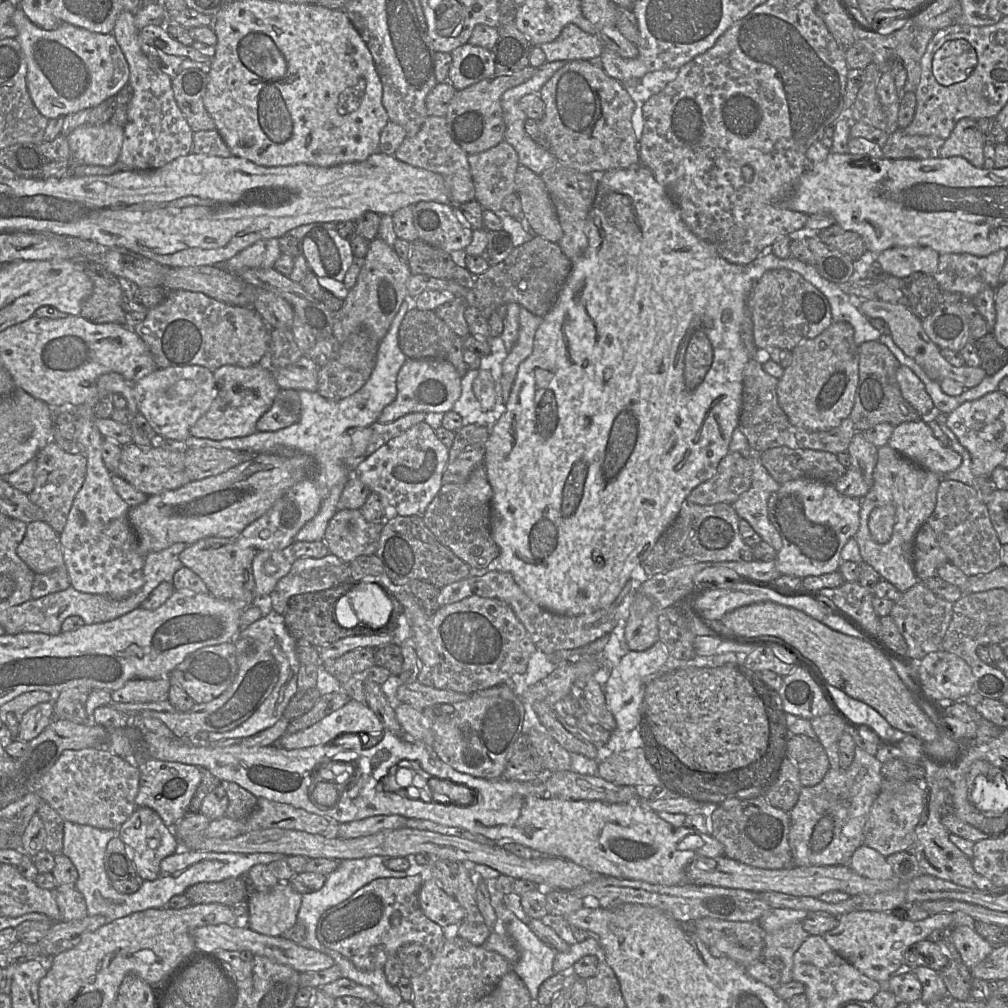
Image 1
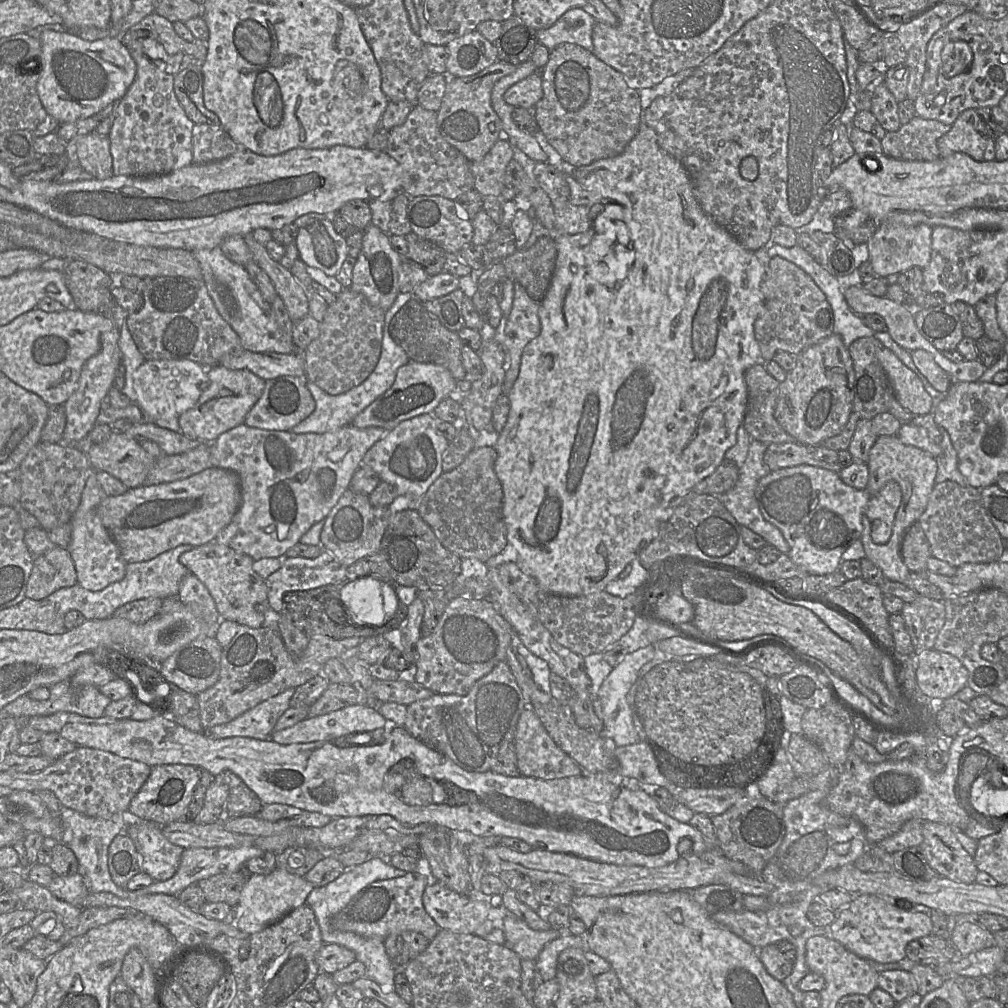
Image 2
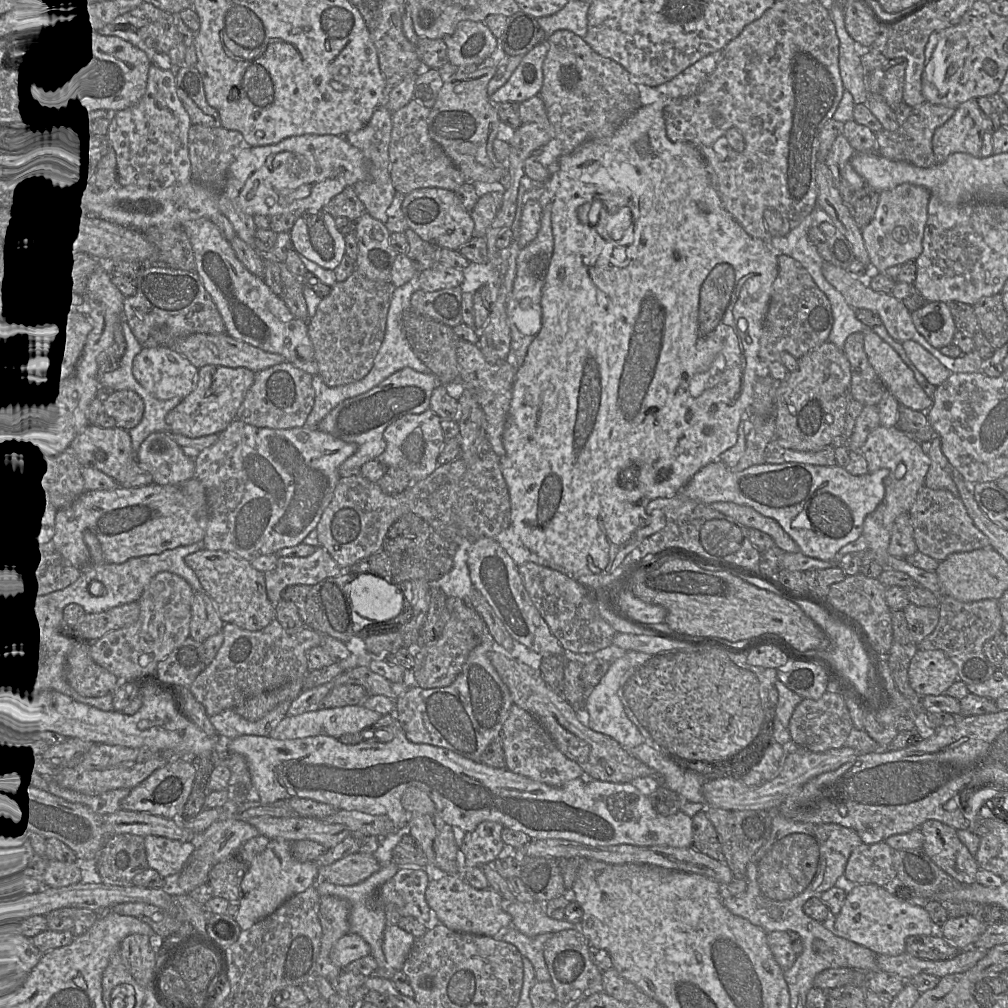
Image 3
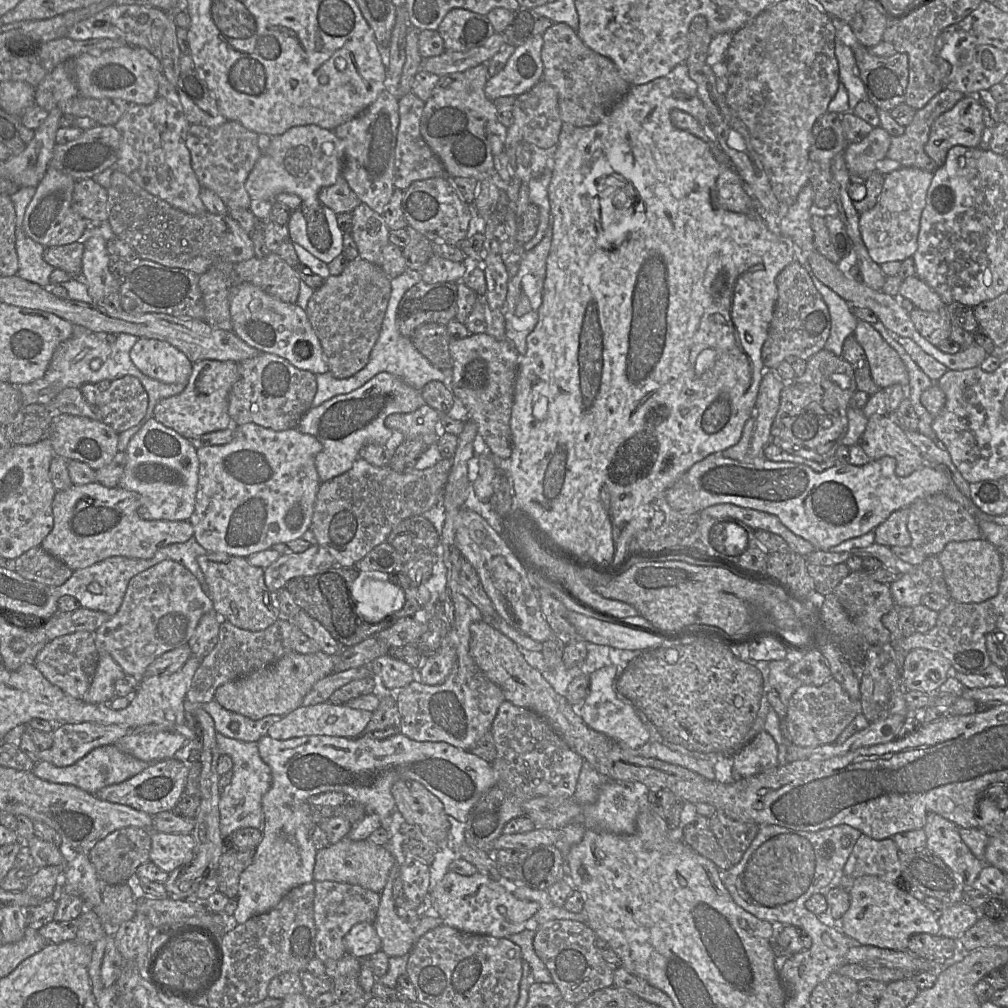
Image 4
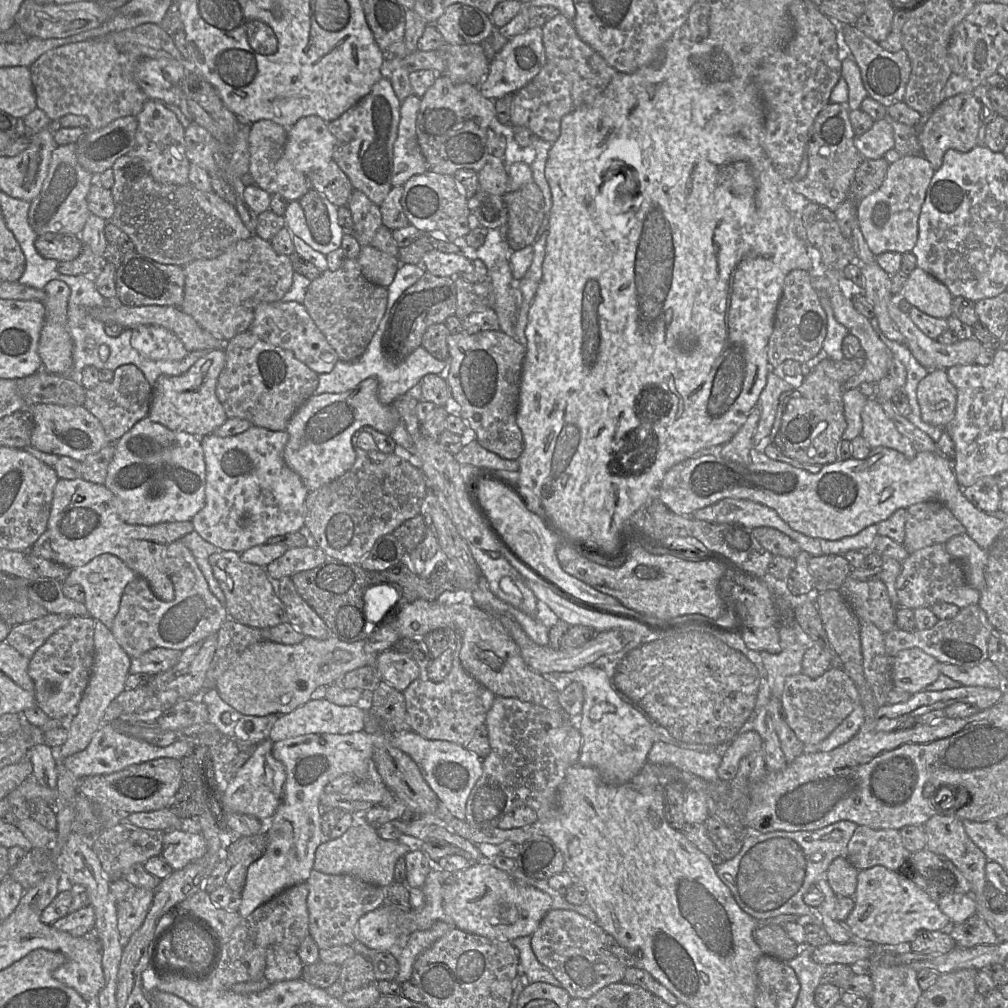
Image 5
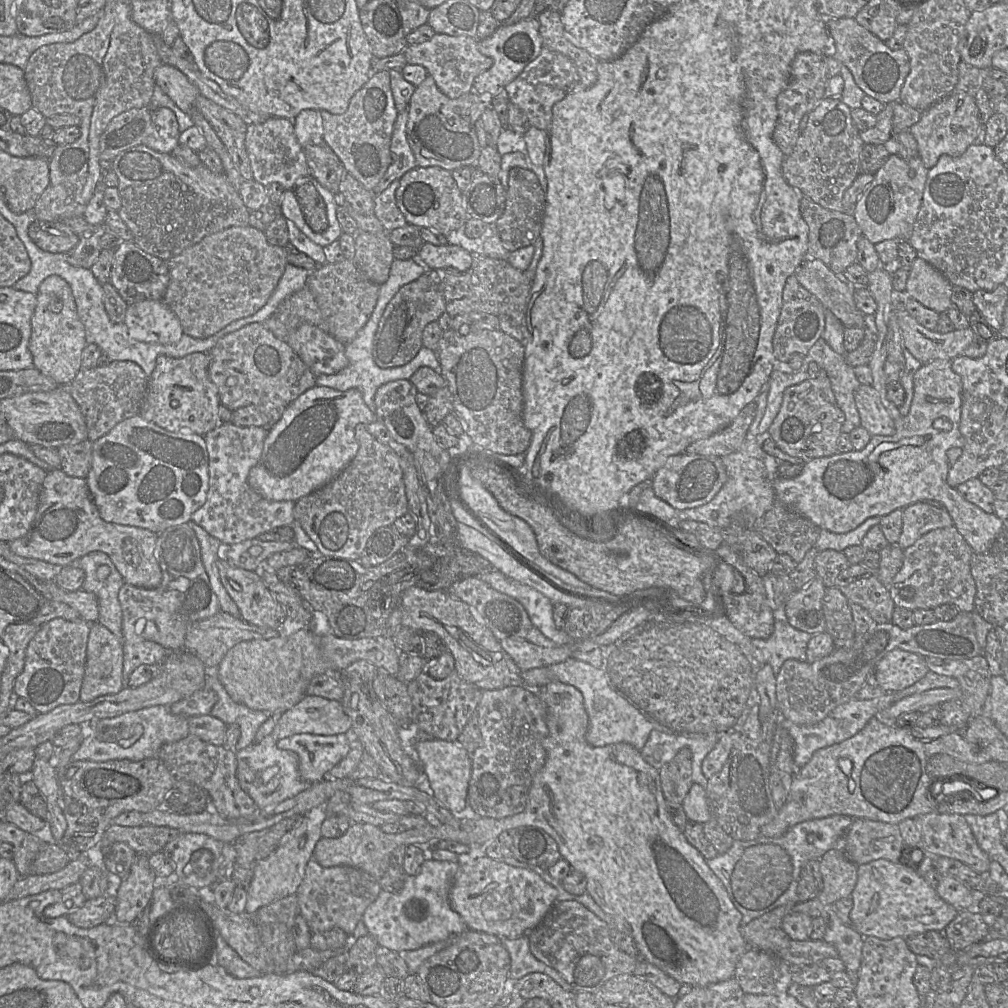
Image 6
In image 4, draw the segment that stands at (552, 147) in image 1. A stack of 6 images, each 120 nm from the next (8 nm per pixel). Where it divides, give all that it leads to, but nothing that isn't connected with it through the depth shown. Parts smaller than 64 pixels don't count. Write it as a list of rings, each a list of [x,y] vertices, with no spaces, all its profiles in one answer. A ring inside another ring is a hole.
[[[553,23],[542,37],[542,79],[557,91],[562,122],[576,127],[599,123],[628,93],[631,84],[622,77],[611,59],[586,46],[568,24]]]

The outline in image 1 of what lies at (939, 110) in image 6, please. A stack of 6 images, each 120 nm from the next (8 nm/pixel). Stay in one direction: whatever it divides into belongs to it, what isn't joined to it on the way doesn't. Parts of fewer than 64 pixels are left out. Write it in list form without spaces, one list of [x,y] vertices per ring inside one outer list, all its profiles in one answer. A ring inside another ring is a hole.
[[[962,118],[951,134],[944,140],[939,157],[960,156],[977,168],[984,167],[985,138],[981,133],[977,120]]]

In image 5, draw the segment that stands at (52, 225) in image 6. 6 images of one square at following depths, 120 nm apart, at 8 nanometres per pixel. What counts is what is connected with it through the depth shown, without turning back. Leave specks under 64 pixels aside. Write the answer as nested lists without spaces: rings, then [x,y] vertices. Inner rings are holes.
[[[45,233],[37,236],[35,247],[42,257],[62,262],[77,258],[82,252],[83,244],[80,235]]]

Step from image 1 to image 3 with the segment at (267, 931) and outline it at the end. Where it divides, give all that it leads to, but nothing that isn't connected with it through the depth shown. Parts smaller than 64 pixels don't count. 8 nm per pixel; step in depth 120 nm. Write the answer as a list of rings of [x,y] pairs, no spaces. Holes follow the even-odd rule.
[[[270,840],[266,849],[248,865],[239,888],[239,909],[234,916],[241,930],[251,928],[259,920],[275,912],[288,898],[299,894],[321,879],[315,862],[300,863],[290,853],[291,842]]]

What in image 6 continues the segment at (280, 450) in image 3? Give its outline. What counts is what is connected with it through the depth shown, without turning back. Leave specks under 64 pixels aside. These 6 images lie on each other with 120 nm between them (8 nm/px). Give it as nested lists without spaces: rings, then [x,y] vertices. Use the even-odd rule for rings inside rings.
[[[222,423],[204,435],[209,457],[209,486],[206,502],[192,514],[191,520],[204,528],[223,546],[258,538],[260,534],[294,521],[293,501],[269,501],[248,484],[248,475],[262,454],[268,428],[239,427]]]

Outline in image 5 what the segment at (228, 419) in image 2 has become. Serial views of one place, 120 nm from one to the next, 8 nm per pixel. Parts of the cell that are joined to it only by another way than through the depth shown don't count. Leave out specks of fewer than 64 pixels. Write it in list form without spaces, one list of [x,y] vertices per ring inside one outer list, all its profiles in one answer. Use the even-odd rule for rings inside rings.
[[[223,349],[209,351],[182,375],[158,377],[152,390],[148,417],[175,432],[187,432],[198,438],[213,433],[227,419],[216,395],[218,377],[226,363]]]

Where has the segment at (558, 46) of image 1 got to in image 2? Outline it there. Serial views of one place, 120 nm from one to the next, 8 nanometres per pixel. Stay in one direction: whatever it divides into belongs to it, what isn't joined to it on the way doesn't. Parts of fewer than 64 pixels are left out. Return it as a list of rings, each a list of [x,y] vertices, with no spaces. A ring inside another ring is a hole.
[[[572,8],[551,27],[536,31],[537,41],[549,51],[562,43],[573,43],[593,52],[592,32],[595,22],[583,8]]]

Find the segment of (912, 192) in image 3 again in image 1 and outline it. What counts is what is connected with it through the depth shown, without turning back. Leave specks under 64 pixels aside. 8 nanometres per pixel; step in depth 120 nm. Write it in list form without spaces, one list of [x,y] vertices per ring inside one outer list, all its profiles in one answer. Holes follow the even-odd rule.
[[[893,247],[884,250],[876,261],[890,275],[905,278],[912,273],[934,275],[938,268],[939,253],[931,247]]]

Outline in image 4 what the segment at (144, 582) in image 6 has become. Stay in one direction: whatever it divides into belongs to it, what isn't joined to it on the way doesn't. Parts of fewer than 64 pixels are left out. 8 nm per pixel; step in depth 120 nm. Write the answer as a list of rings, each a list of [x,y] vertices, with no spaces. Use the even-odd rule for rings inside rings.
[[[98,482],[56,491],[52,502],[53,529],[40,547],[75,571],[114,556],[150,559],[159,549],[193,537],[189,521],[144,520],[138,514],[139,505],[136,492],[108,488]]]

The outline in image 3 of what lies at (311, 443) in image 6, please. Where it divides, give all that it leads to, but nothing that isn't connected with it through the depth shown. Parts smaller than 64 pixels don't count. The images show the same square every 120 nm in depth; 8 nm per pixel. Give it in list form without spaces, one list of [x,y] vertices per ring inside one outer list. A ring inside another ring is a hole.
[[[403,368],[366,393],[346,399],[333,408],[316,428],[344,442],[357,445],[356,452],[340,465],[340,477],[360,474],[361,467],[366,462],[382,454],[386,448],[383,436],[386,428],[405,415],[421,414],[429,409],[431,394],[438,385],[442,384],[432,373]]]

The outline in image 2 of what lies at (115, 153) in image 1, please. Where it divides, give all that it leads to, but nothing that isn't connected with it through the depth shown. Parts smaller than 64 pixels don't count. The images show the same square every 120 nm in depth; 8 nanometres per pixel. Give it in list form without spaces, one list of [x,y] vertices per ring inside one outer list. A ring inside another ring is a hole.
[[[95,132],[77,137],[70,145],[73,157],[79,167],[94,179],[104,180],[113,175],[113,158],[108,136]]]

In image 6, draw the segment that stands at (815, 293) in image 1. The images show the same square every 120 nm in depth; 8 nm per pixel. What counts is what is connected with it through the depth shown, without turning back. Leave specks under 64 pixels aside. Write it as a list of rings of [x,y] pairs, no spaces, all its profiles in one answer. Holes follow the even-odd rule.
[[[796,275],[787,278],[783,289],[783,306],[773,337],[776,361],[788,362],[793,354],[807,355],[825,329],[825,308],[798,282]]]

